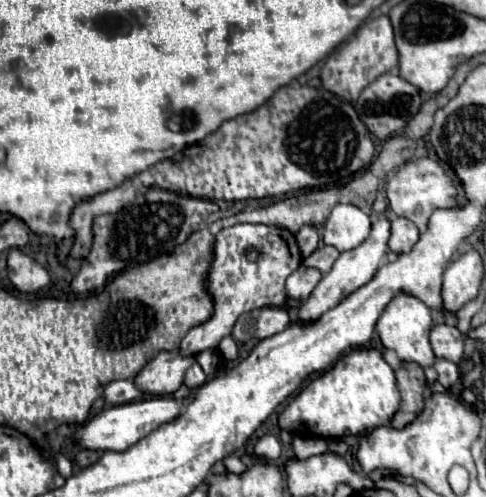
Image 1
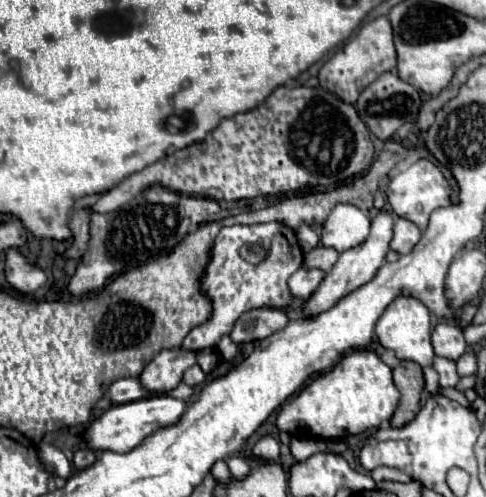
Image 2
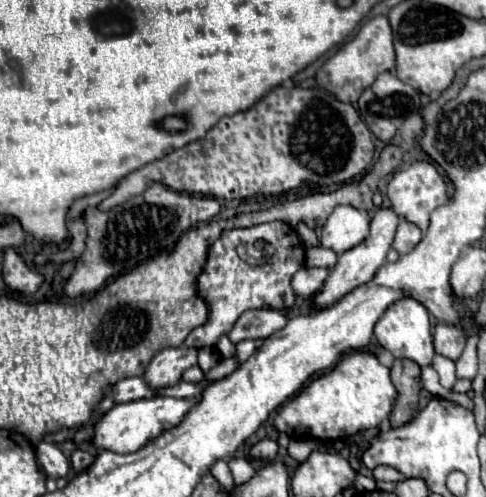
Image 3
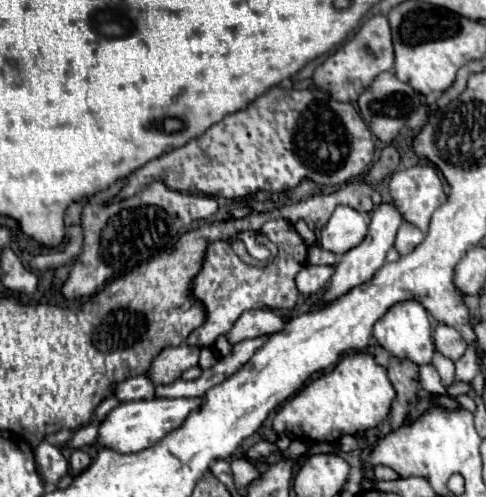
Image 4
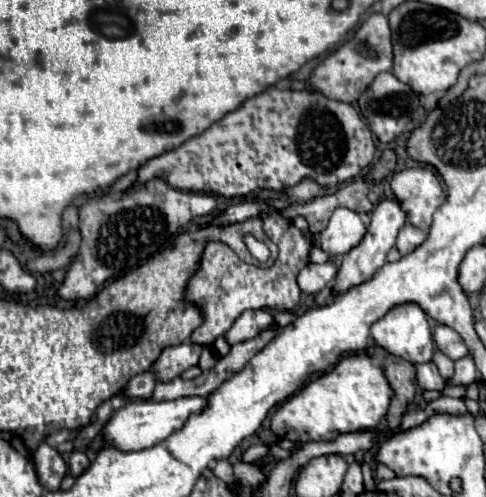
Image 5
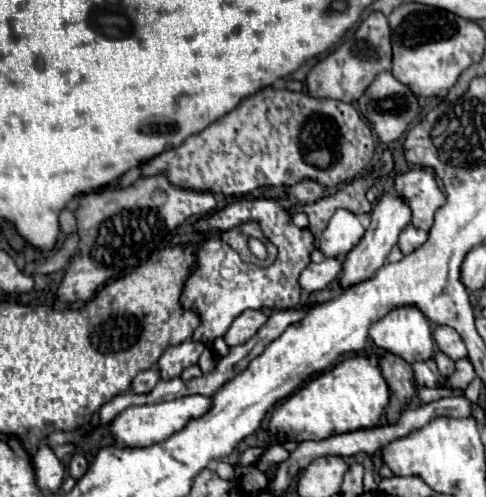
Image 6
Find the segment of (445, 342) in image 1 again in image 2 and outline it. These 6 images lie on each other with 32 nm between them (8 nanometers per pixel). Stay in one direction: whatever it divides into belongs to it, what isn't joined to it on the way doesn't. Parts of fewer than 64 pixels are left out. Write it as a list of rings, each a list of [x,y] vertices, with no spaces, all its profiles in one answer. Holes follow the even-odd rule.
[[[436,324],[434,332],[432,332],[432,346],[436,356],[448,358],[448,360],[458,360],[464,350],[466,350],[466,340],[462,330],[456,324]]]

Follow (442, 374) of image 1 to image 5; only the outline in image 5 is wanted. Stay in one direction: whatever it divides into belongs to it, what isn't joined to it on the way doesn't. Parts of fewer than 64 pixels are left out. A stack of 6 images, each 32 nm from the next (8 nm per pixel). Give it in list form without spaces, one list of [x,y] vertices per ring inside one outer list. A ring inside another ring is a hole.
[[[434,352],[432,362],[436,364],[436,368],[438,368],[440,376],[444,378],[444,382],[450,382],[450,378],[452,378],[452,374],[454,374],[454,362],[448,360],[448,356],[444,356],[442,352]]]

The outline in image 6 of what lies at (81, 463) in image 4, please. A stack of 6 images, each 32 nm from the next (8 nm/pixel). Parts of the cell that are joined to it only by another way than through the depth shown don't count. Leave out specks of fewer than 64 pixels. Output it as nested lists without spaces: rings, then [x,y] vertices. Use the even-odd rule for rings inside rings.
[[[72,454],[72,460],[70,460],[70,466],[68,468],[70,468],[70,476],[74,480],[78,480],[86,472],[86,468],[88,468],[86,456],[84,454]]]

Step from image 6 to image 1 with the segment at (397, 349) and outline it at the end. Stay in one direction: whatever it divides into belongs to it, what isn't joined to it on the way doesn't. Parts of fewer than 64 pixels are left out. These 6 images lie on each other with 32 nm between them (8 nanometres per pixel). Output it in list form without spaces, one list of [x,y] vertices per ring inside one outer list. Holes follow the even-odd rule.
[[[400,292],[384,308],[382,316],[378,318],[376,330],[378,330],[378,336],[384,344],[384,348],[394,350],[402,362],[416,362],[416,364],[426,368],[426,366],[432,366],[436,360],[436,356],[430,348],[430,340],[428,340],[430,326],[432,326],[432,308],[428,308],[416,296]]]

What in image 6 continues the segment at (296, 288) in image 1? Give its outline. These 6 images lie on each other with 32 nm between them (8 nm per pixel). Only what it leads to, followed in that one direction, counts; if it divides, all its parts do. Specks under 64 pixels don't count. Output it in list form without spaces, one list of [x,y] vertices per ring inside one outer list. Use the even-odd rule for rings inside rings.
[[[326,258],[322,264],[308,264],[298,278],[300,288],[306,292],[318,292],[326,288],[334,278],[338,278],[340,268],[342,264],[338,258]]]

